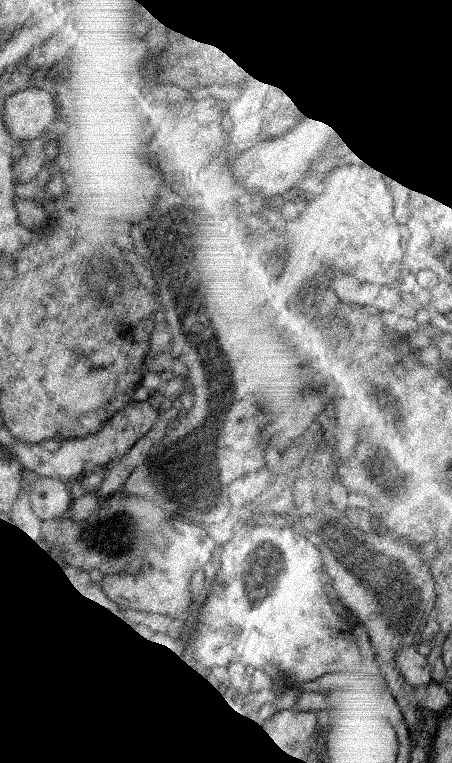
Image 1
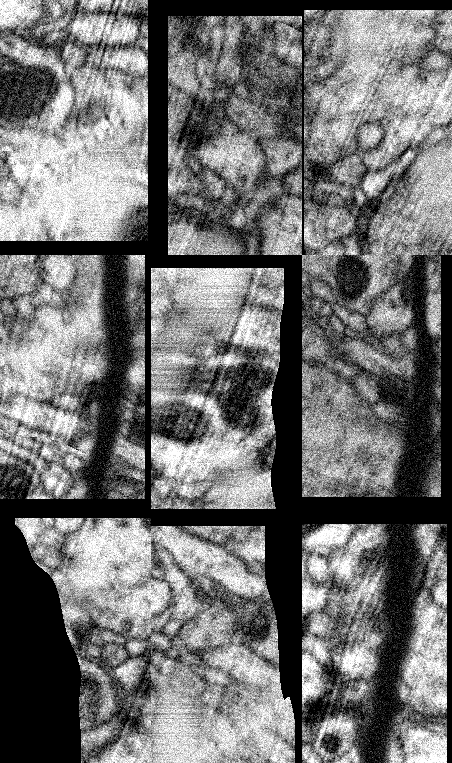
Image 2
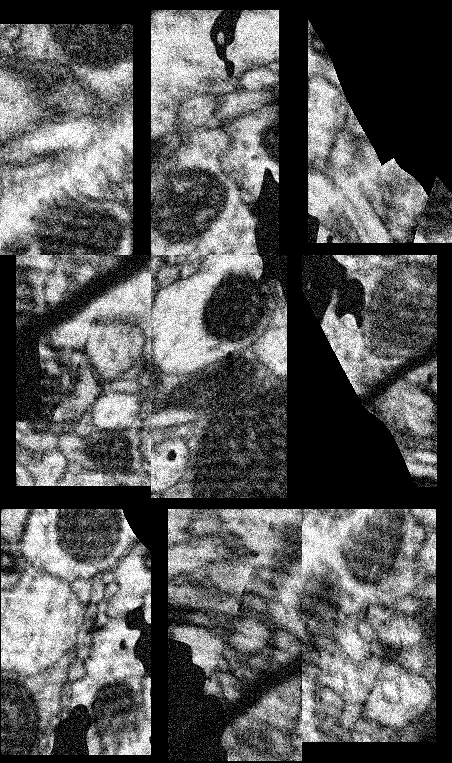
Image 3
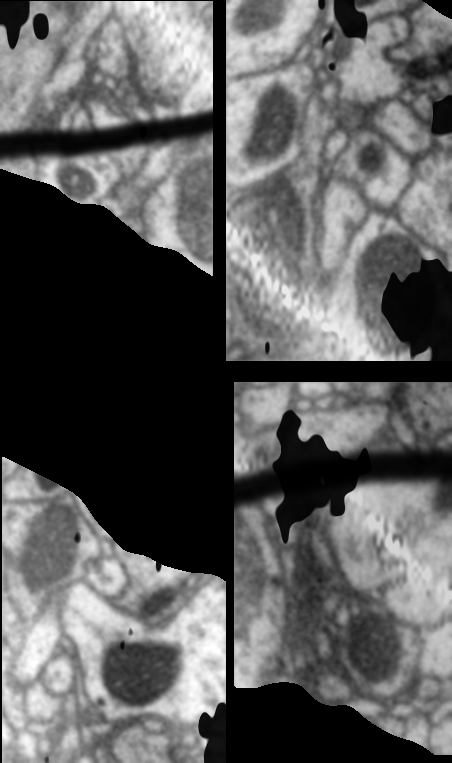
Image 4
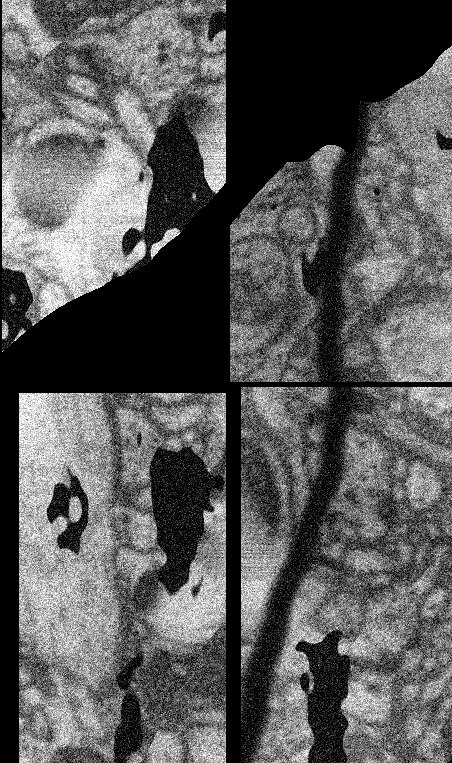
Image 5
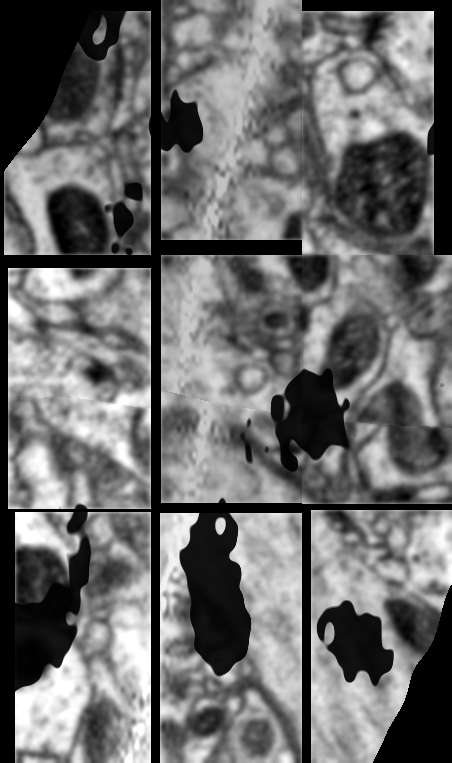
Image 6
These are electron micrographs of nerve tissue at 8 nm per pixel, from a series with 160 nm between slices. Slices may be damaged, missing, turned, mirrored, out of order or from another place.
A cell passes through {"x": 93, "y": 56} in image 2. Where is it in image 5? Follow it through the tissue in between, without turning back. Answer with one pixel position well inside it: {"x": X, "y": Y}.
{"x": 426, "y": 486}

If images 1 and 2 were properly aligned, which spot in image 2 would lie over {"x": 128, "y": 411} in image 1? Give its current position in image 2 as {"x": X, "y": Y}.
{"x": 123, "y": 26}

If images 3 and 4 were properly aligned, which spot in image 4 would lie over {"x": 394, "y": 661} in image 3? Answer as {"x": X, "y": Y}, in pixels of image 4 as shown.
{"x": 242, "y": 395}

